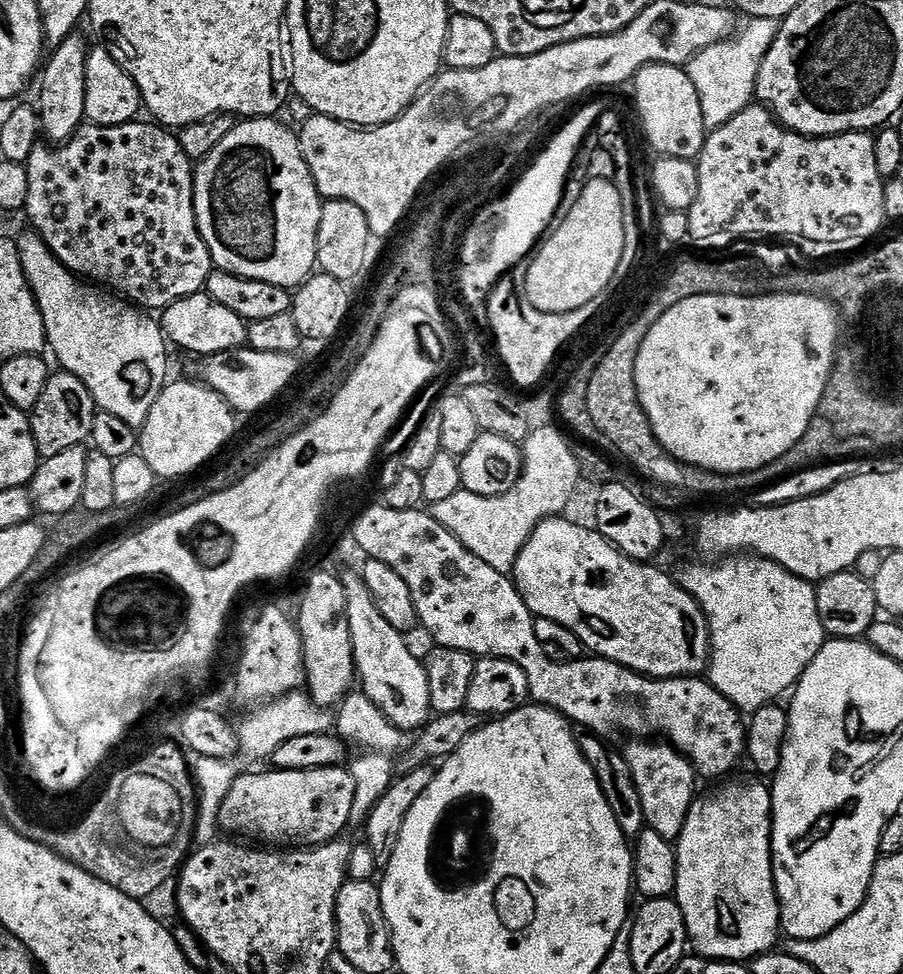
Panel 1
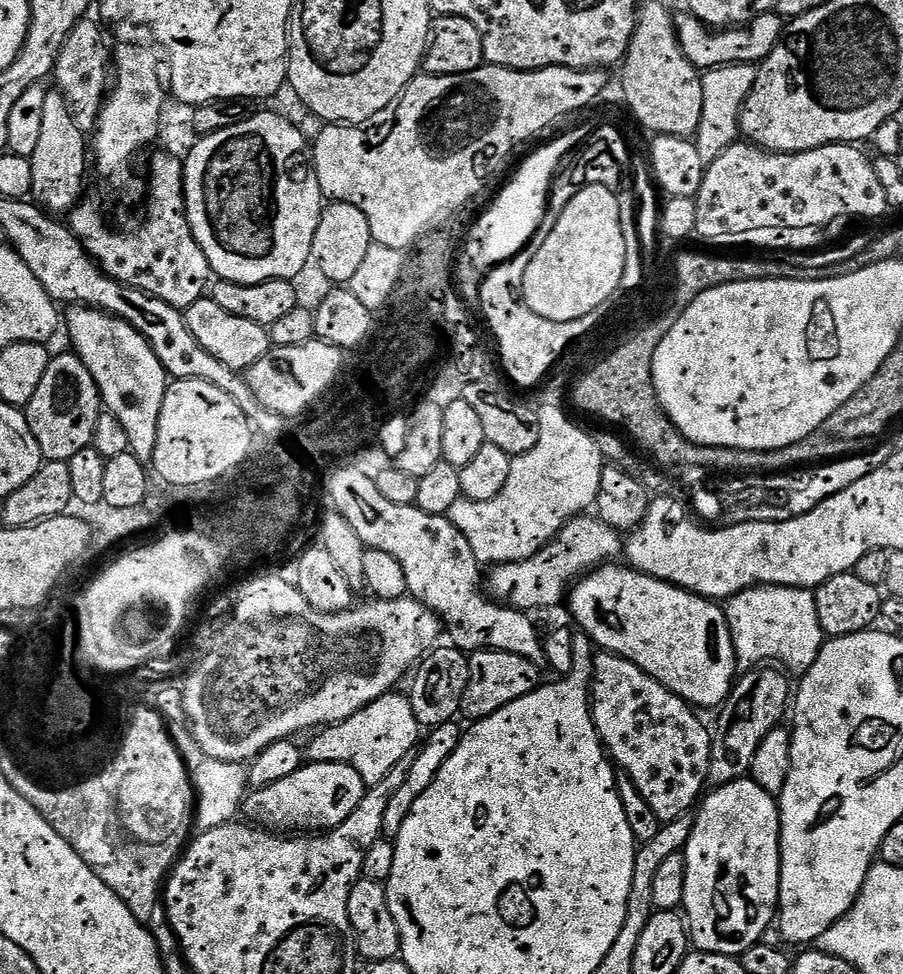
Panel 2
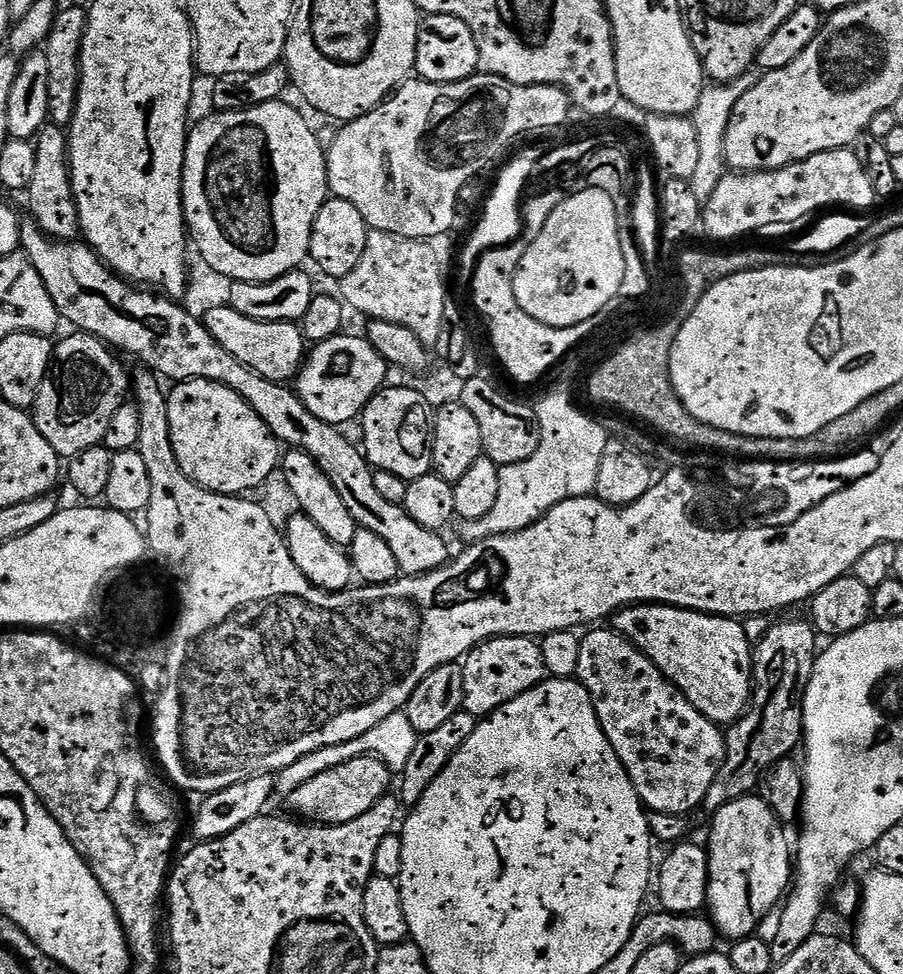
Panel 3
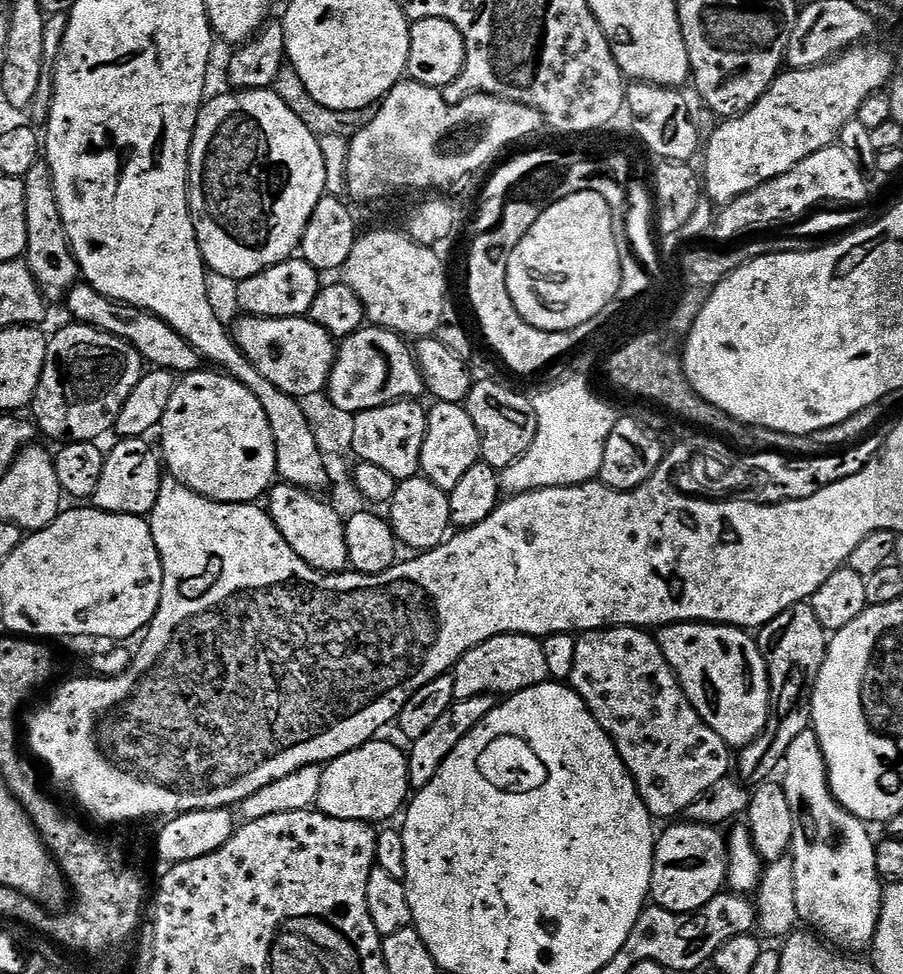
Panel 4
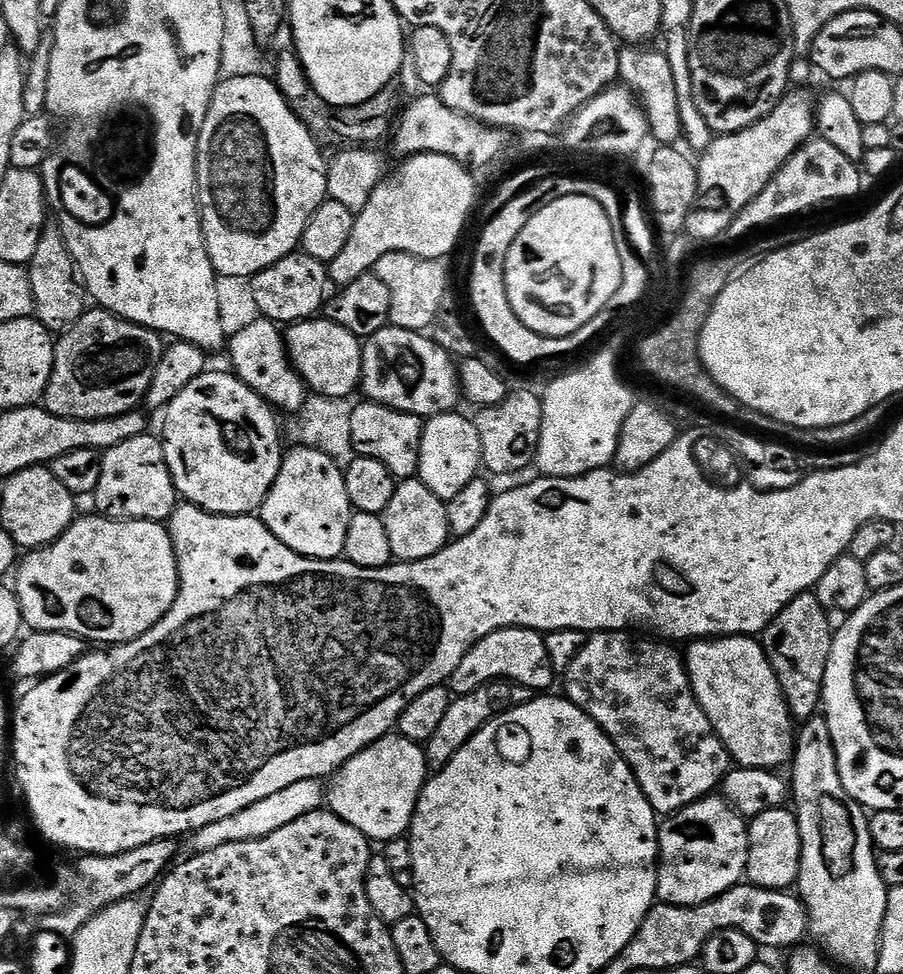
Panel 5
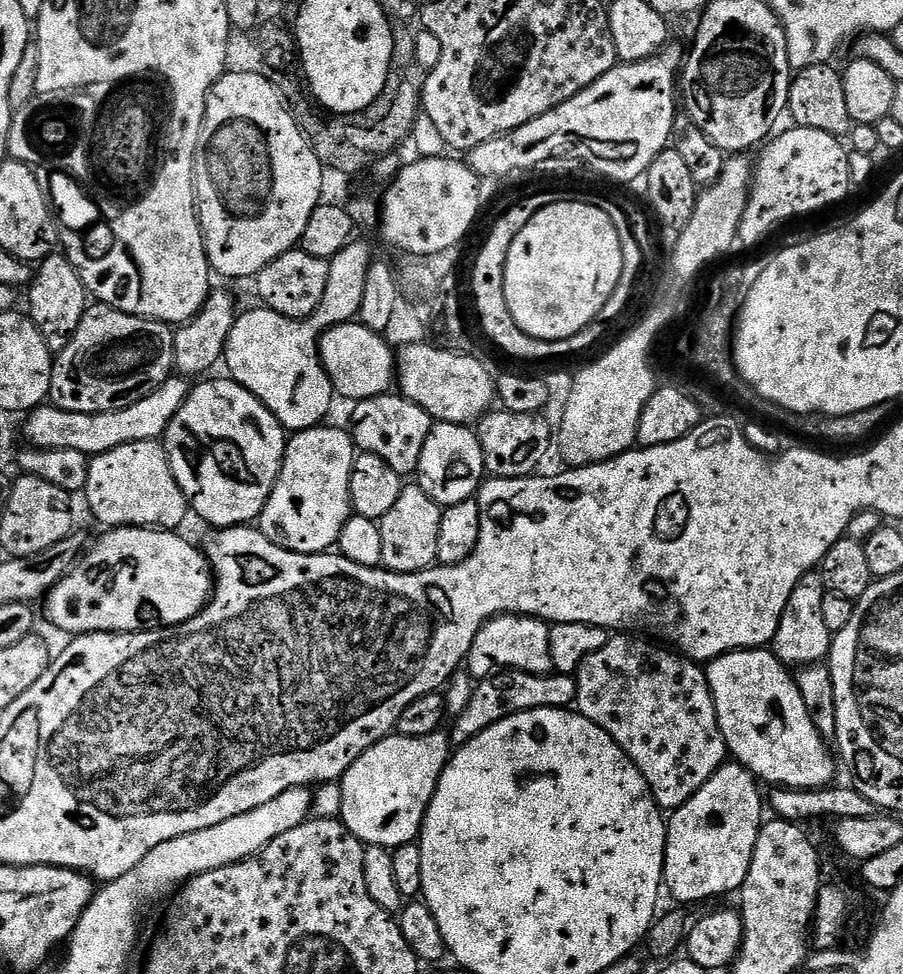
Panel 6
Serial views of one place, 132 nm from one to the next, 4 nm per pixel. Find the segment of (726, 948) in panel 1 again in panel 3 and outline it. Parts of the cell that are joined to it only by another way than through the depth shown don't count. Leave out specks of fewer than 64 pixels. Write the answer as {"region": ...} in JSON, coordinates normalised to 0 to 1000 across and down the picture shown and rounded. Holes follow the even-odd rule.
{"region":[[[841,816],[814,820],[790,835],[787,842],[786,860],[782,866],[782,932],[794,958],[798,962],[807,961],[807,966],[814,967],[834,960],[837,952],[854,938],[855,931],[857,936],[869,923],[879,899],[879,875],[875,867],[873,871],[867,845]]]}

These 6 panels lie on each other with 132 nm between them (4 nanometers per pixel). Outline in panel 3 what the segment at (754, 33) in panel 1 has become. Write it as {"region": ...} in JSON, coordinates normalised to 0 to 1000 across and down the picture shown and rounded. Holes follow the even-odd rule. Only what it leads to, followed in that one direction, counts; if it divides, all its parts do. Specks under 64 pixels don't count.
{"region":[[[829,72],[806,86],[785,85],[773,101],[773,109],[766,114],[764,122],[773,138],[773,171],[769,174],[762,190],[769,195],[769,203],[773,203],[776,211],[784,206],[786,199],[791,199],[795,187],[800,187],[800,183],[807,176],[804,166],[804,133],[808,133],[808,117],[813,117],[817,101],[822,101],[822,97],[826,97],[826,92],[831,92],[831,88],[835,88],[838,81],[838,75]]]}

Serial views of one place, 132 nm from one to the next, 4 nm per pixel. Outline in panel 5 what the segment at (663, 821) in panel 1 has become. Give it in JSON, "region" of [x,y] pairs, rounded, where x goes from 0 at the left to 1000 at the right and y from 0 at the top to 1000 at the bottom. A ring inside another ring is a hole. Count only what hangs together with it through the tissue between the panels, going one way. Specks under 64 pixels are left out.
{"region":[[[695,647],[657,649],[645,667],[640,667],[640,676],[631,680],[631,688],[622,694],[623,714],[636,720],[650,735],[658,737],[658,741],[662,741],[664,748],[680,762],[707,799],[711,815],[715,815],[720,828],[731,840],[739,840],[770,821],[790,816],[801,806],[802,796],[808,791],[804,766],[795,758],[786,737],[782,737],[782,729],[777,729],[764,704],[756,672],[744,665],[748,664],[743,660],[710,655]]]}

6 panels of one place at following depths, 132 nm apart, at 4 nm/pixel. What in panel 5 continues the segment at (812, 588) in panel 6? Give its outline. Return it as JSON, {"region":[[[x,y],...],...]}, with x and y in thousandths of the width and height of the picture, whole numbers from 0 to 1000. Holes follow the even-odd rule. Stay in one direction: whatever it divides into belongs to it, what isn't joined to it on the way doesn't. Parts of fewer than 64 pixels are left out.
{"region":[[[889,608],[884,614],[876,616],[863,630],[846,646],[844,660],[846,670],[853,680],[853,684],[859,689],[862,700],[868,709],[868,716],[873,719],[873,727],[877,731],[878,740],[889,741],[905,734],[910,723],[913,714],[913,693],[921,666],[921,655],[924,652],[924,641],[920,641],[917,625],[910,623],[906,614],[899,608]]]}

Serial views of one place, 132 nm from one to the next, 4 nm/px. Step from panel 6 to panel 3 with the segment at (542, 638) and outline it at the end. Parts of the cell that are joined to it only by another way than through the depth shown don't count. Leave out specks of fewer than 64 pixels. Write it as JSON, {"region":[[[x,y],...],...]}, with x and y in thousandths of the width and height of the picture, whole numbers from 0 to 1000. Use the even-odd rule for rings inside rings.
{"region":[[[547,653],[524,665],[512,681],[516,696],[513,730],[529,737],[545,734],[560,721],[595,706],[605,696],[600,667],[587,653]]]}

